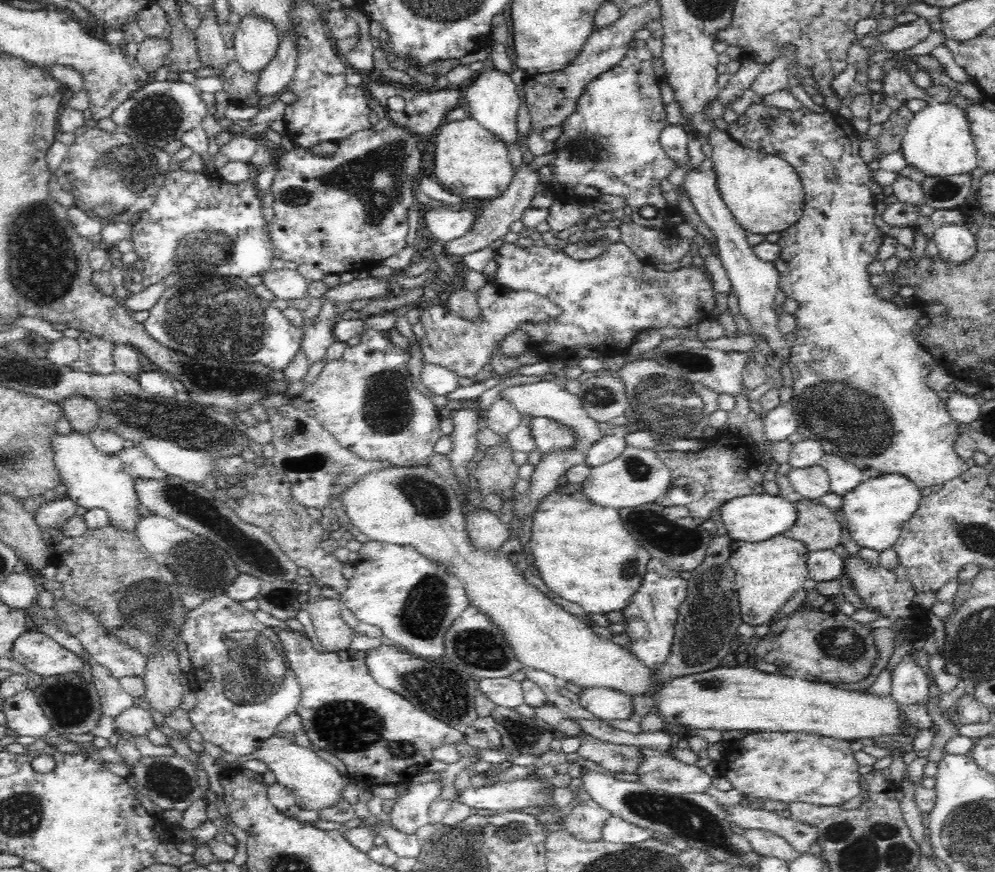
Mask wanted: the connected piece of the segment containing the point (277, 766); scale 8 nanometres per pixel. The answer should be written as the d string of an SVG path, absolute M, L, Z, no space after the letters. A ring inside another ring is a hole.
M273 733L261 746L246 756L249 760L260 760L276 777L277 783L289 788L296 797L297 809L319 810L332 805L341 798L343 787L352 780L339 773L332 764L318 756L317 748L308 748L304 740L291 734Z

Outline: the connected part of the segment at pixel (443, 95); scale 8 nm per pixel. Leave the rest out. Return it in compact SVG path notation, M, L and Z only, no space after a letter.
M370 78L364 87L369 94L379 100L381 106L386 110L386 101L388 98L392 98L392 96L402 96L405 100L404 109L400 111L388 110L388 116L390 116L392 123L406 125L408 128L414 130L414 133L418 133L419 136L428 136L431 135L433 130L437 130L446 119L445 113L455 108L459 98L459 88L426 90L424 88L413 89L403 86L402 84L396 84L396 87L386 87L384 86L384 83L378 83L374 78Z

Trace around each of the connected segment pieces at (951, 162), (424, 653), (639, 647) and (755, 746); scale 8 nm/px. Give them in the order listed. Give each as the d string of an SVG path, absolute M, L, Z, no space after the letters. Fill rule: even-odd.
M948 103L928 104L918 111L906 129L900 151L907 166L920 172L924 179L971 174L979 166L977 148L969 132L968 121L960 109L948 106Z
M366 541L365 543L360 544L358 559L352 564L355 568L354 574L347 580L346 588L336 596L341 604L350 609L356 616L356 619L360 620L362 624L370 624L379 627L383 635L388 637L388 639L392 639L394 645L400 650L414 654L418 657L423 657L424 659L444 660L444 644L442 644L442 640L444 639L445 633L447 632L449 625L452 623L452 620L455 620L460 616L463 610L469 608L468 599L464 596L464 587L460 586L460 581L452 578L446 571L440 570L440 567L436 567L436 565L422 558L422 555L418 554L414 548L409 546L386 545L376 541Z
M651 558L642 588L635 594L632 606L623 614L633 642L632 653L654 670L658 669L670 654L679 607L685 596L686 579L669 569L661 560Z
M749 732L741 740L725 742L721 773L738 792L750 797L767 798L782 802L811 801L812 804L849 804L860 794L858 785L859 764L850 748L851 742L835 740L820 733L808 732Z

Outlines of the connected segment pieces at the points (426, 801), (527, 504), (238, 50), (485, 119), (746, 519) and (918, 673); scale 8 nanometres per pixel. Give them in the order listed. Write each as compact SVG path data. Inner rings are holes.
M438 783L413 784L401 796L395 798L390 810L390 824L398 831L414 835L429 822L429 808L438 796Z
M570 446L544 452L531 474L531 486L527 496L518 495L518 500L514 502L514 518L530 513L539 504L538 500L558 489L557 480L562 474L584 462L585 456Z
M242 19L237 26L232 53L244 74L258 75L276 56L280 37L270 23L262 19Z
M492 70L480 72L465 86L466 87L466 111L469 118L476 120L488 133L496 136L507 148L512 148L518 143L518 108L520 108L520 96L518 85L512 78L502 71Z
M752 493L733 498L720 506L721 518L729 535L736 541L762 542L773 536L784 535L796 524L798 509L795 503L784 499L781 495Z
M910 654L893 671L890 698L901 710L904 707L924 707L930 704L929 680L926 672Z

